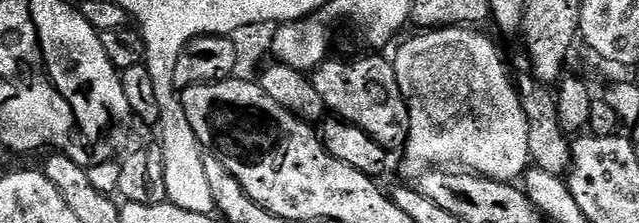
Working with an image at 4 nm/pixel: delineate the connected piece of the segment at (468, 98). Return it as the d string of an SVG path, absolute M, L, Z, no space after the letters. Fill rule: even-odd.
M471 26L462 28L440 28L438 30L427 30L422 34L415 34L412 40L407 40L399 48L399 53L393 56L395 73L397 74L397 86L401 86L401 94L407 103L409 110L409 138L405 145L408 152L419 166L454 166L459 170L473 172L477 176L487 176L491 180L504 182L515 182L526 173L531 164L529 154L529 122L525 118L525 110L521 110L519 96L515 93L512 77L507 77L507 68L503 65L503 56L495 49L495 44L487 36L482 36L482 31Z

